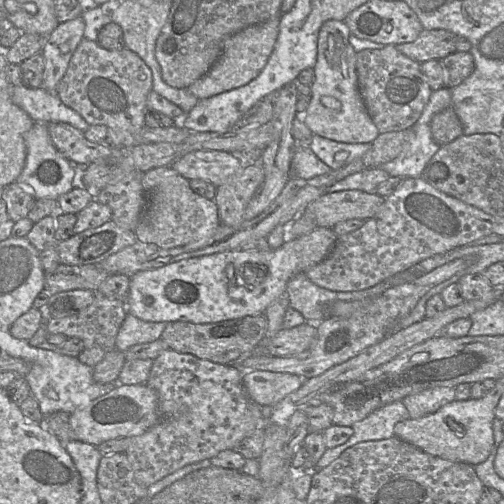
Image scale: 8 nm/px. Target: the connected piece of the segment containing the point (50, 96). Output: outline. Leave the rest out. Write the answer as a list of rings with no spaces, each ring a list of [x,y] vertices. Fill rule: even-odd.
[[[23,84],[12,87],[12,100],[34,122],[69,124],[82,132],[90,126],[75,110],[66,106],[54,91],[45,87],[30,88]]]

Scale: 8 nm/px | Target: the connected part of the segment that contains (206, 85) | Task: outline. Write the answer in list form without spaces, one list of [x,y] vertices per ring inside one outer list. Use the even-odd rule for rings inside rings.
[[[280,17],[264,23],[247,27],[229,37],[223,44],[222,53],[211,69],[187,89],[199,100],[242,87],[253,79],[265,67],[276,44],[280,26]]]

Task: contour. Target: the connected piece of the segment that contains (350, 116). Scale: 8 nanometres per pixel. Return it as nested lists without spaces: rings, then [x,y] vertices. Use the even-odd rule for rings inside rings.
[[[328,20],[322,24],[319,30],[319,34],[318,34],[317,61],[313,68],[315,72],[315,80],[313,84],[311,85],[311,96],[310,96],[309,106],[304,113],[297,112],[297,114],[303,114],[303,122],[311,130],[313,135],[319,135],[321,137],[325,137],[337,142],[344,142],[344,143],[372,143],[378,137],[380,132],[378,128],[376,127],[375,123],[373,122],[372,118],[370,117],[368,110],[366,108],[366,105],[359,91],[358,75],[357,75],[357,69],[356,69],[356,53],[357,52],[354,50],[353,46],[349,42],[350,35],[351,35],[351,32],[344,21]]]

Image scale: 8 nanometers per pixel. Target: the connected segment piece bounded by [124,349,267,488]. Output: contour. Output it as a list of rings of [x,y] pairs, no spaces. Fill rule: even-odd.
[[[165,349],[153,360],[145,384],[158,395],[158,419],[155,425],[143,434],[130,437],[124,452],[141,485],[148,488],[188,464],[209,460],[224,450],[233,450],[244,438],[267,425],[262,406],[252,402],[246,394],[242,381],[243,373],[239,367],[203,360],[172,349]]]

